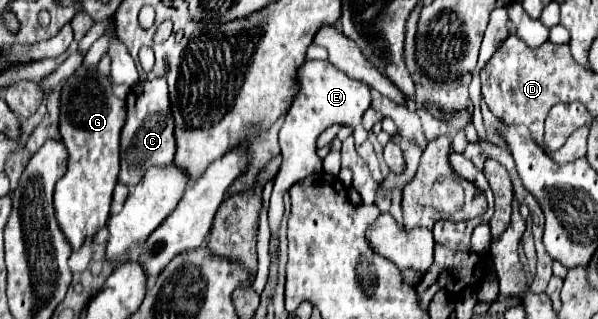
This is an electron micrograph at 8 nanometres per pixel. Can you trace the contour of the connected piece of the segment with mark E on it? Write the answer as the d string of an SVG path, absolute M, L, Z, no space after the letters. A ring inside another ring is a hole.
M308 60L300 68L298 78L300 78L300 92L294 98L294 102L286 114L284 126L280 128L280 134L278 134L278 142L280 142L280 150L282 150L280 154L282 154L284 162L276 176L272 198L270 198L268 216L270 216L272 234L278 232L278 226L280 226L282 214L284 214L284 202L282 202L284 192L290 186L294 186L294 182L300 182L302 178L322 170L320 158L316 156L316 138L334 124L352 128L355 144L362 144L368 138L368 132L362 126L362 116L370 108L372 96L370 96L370 88L364 82L348 78L346 74L342 74L342 70L338 70L328 60L326 62Z

